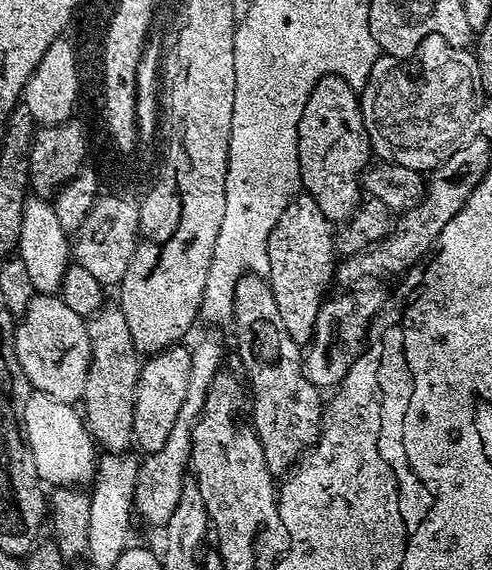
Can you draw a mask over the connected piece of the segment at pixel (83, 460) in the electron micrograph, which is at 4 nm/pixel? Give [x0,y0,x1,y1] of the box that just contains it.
[22,390,98,486]

